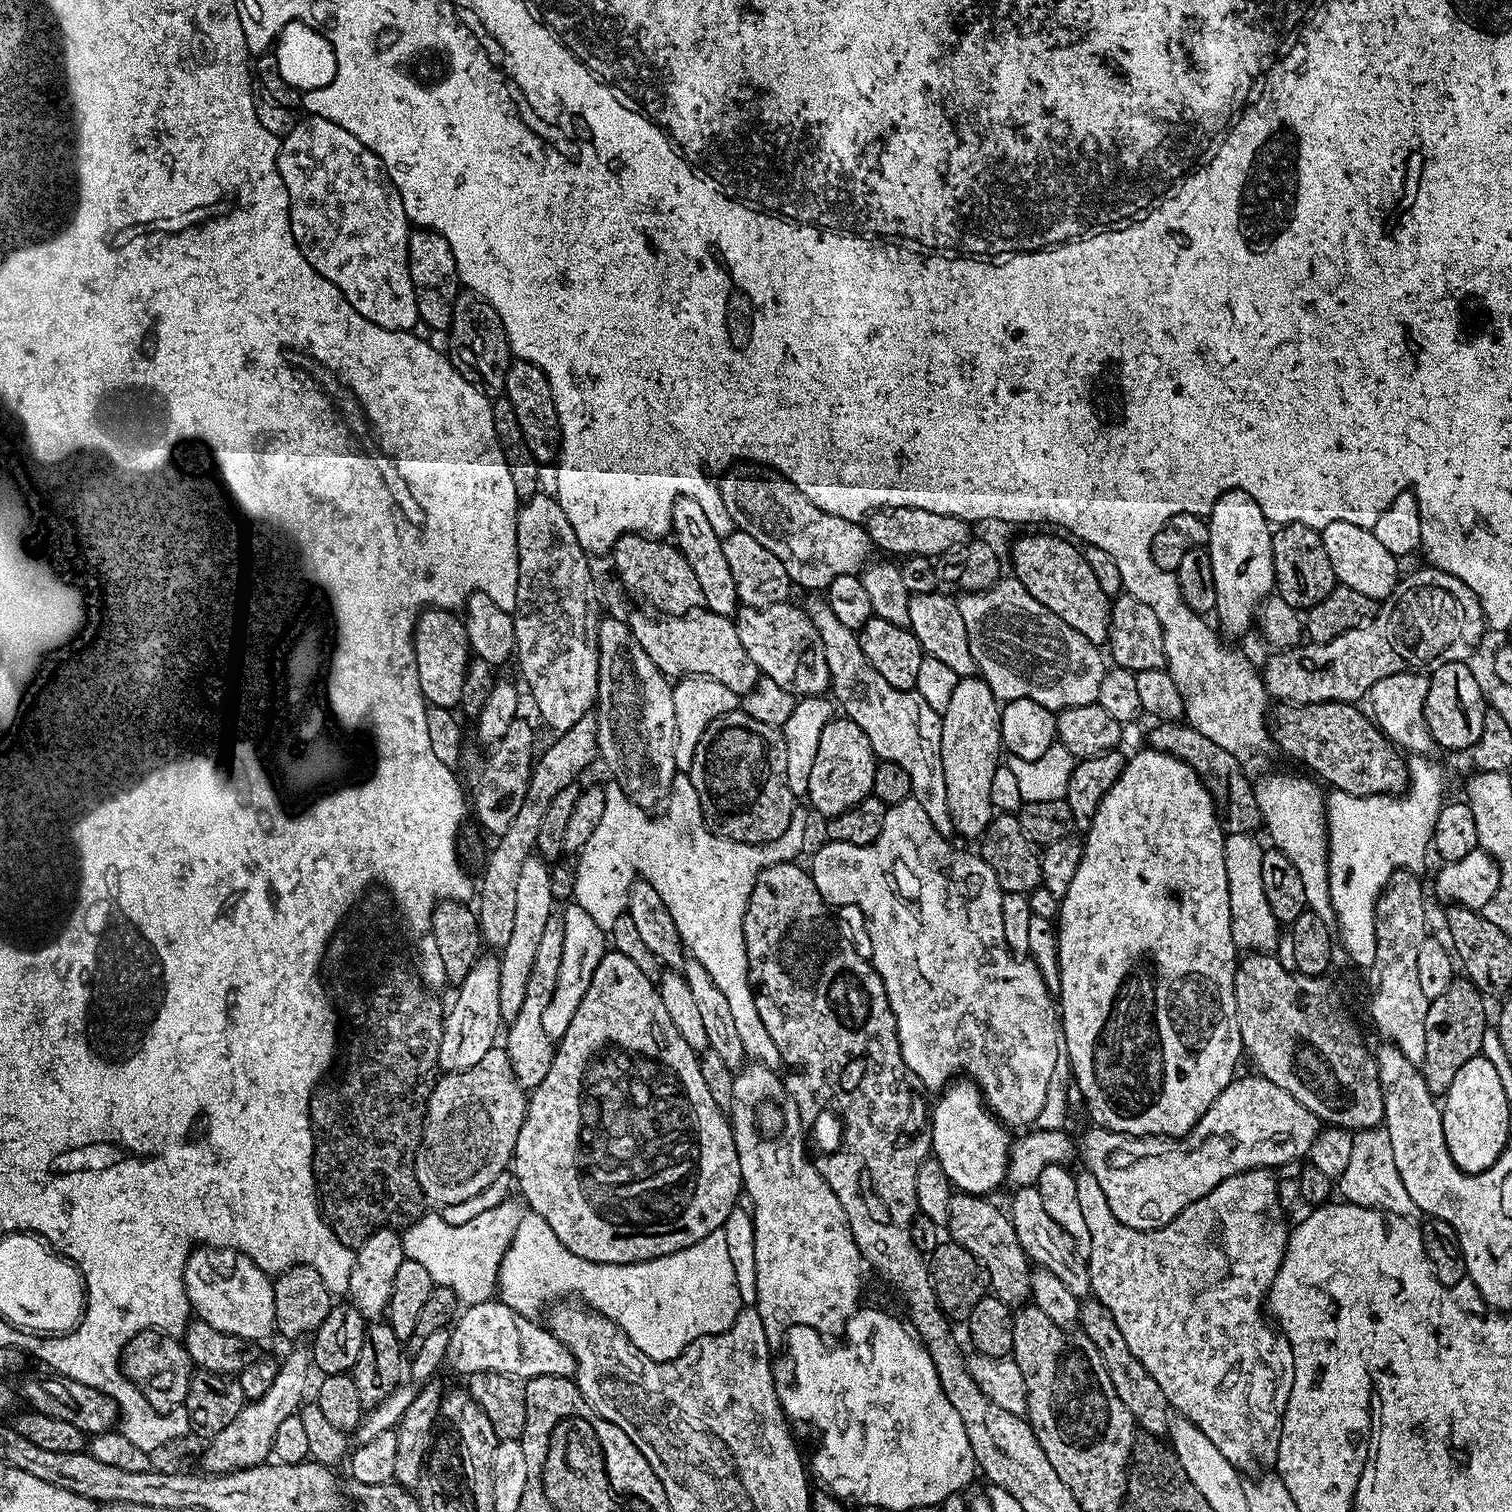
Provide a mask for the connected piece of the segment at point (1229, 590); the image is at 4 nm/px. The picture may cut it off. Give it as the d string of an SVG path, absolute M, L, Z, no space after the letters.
M1231 488L1214 502L1212 511L1207 517L1208 542L1207 550L1210 554L1210 566L1214 566L1214 586L1218 590L1216 599L1215 619L1220 619L1218 628L1225 637L1240 636L1248 627L1253 627L1254 617L1258 609L1269 596L1273 595L1276 586L1274 574L1274 550L1272 549L1272 533L1267 518L1262 514L1262 506L1237 488Z

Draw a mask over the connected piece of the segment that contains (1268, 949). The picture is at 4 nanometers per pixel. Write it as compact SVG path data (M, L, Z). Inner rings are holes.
M1227 834L1224 838L1232 937L1237 949L1259 950L1265 954L1272 954L1276 951L1282 928L1277 924L1274 914L1270 914L1270 906L1266 903L1266 894L1262 887L1262 854L1265 849L1255 840L1256 838L1252 834Z

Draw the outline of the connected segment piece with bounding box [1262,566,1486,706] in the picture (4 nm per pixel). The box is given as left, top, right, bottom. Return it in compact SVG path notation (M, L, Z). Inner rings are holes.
M1439 566L1428 567L1432 568L1420 568L1409 576L1407 573L1377 607L1375 618L1361 628L1350 630L1325 644L1308 642L1303 646L1273 651L1273 656L1262 667L1264 689L1269 697L1288 706L1321 704L1331 700L1360 702L1367 697L1374 682L1382 682L1382 678L1390 678L1390 674L1431 670L1446 662L1467 661L1468 655L1479 646L1480 639L1486 633L1484 607L1470 586L1446 574Z

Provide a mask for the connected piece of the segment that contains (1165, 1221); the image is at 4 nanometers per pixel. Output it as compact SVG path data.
M1237 1075L1214 1098L1210 1110L1184 1136L1127 1136L1121 1132L1111 1132L1108 1128L1089 1127L1084 1136L1084 1164L1096 1179L1095 1187L1108 1200L1110 1210L1119 1224L1136 1228L1140 1232L1153 1232L1155 1228L1165 1228L1182 1210L1186 1210L1193 1200L1201 1200L1214 1186L1226 1178L1249 1172L1252 1168L1277 1170L1291 1160L1303 1161L1309 1155L1321 1121L1317 1120L1294 1094L1286 1094L1282 1086L1274 1086L1266 1077Z

